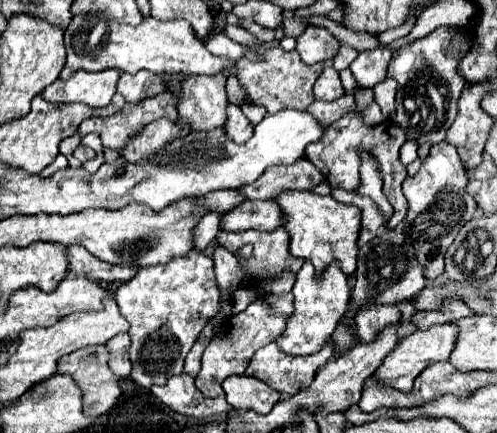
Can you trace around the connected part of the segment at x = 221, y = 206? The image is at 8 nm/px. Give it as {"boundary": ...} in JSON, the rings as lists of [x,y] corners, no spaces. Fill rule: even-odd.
{"boundary":[[[216,190],[216,192],[210,192],[206,196],[200,196],[198,200],[202,204],[210,206],[214,212],[224,212],[224,210],[232,210],[234,206],[242,204],[248,198],[242,198],[242,194],[234,194],[232,190]]]}

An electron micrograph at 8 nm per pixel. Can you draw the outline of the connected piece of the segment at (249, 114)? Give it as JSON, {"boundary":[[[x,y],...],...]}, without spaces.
{"boundary":[[[244,104],[242,106],[242,112],[244,116],[254,124],[254,122],[260,122],[264,116],[266,116],[266,110],[262,110],[260,106],[254,106],[254,104]]]}

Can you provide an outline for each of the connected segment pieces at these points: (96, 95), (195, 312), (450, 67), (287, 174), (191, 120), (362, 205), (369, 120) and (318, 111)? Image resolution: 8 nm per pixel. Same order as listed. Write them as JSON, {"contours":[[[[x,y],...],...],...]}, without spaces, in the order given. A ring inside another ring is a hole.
{"contours":[[[[110,68],[102,72],[78,72],[68,80],[54,80],[40,96],[46,102],[70,104],[80,102],[94,108],[106,108],[116,92],[116,82],[120,72]]],[[[202,252],[174,258],[168,264],[140,268],[138,274],[124,282],[116,292],[116,302],[122,316],[130,322],[130,380],[142,388],[166,384],[168,378],[180,374],[184,358],[198,340],[202,326],[218,314],[218,282],[214,276],[214,260]]],[[[436,28],[424,38],[408,42],[404,48],[396,52],[412,52],[414,62],[410,70],[398,72],[394,68],[394,60],[390,66],[390,74],[398,80],[396,92],[396,124],[408,132],[408,138],[430,144],[438,144],[446,138],[448,128],[456,120],[458,114],[458,98],[466,86],[462,74],[458,74],[458,62],[470,50],[470,42],[466,42],[466,34],[460,28]]],[[[298,158],[298,162],[290,166],[272,166],[266,170],[262,178],[258,178],[254,184],[240,188],[242,194],[248,198],[258,200],[270,200],[276,198],[282,190],[310,190],[312,186],[320,184],[324,180],[322,172],[306,158]]],[[[186,76],[182,80],[182,92],[178,98],[178,112],[182,126],[190,126],[192,132],[208,132],[214,128],[226,128],[228,122],[228,96],[226,76]]],[[[334,190],[332,196],[338,202],[344,202],[344,204],[350,204],[352,202],[352,205],[361,209],[363,226],[358,239],[359,247],[370,242],[378,235],[379,229],[383,226],[385,220],[383,215],[378,215],[382,213],[376,209],[378,207],[371,201],[372,199],[355,193],[355,191],[347,190]]],[[[370,102],[370,106],[366,106],[366,110],[358,110],[358,114],[362,114],[362,120],[364,120],[366,124],[380,124],[380,122],[386,120],[386,118],[382,116],[380,107],[376,102]]],[[[344,94],[342,98],[334,100],[334,102],[316,100],[308,106],[308,112],[320,120],[320,126],[328,126],[330,122],[336,122],[342,114],[348,114],[350,110],[354,110],[354,96],[352,94]]]]}

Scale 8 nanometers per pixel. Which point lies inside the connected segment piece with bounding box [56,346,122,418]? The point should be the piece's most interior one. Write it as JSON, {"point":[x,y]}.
{"point":[88,366]}

